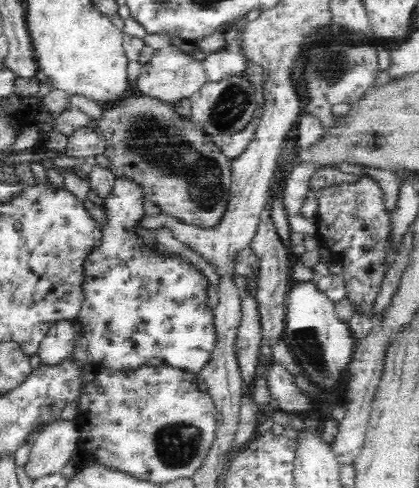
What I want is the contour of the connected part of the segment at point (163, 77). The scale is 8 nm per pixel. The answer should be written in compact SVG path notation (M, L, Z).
M172 43L166 48L154 50L150 60L140 68L136 87L144 95L155 97L160 101L176 102L189 98L193 93L196 93L206 80L207 77L201 61L191 57L180 46Z

